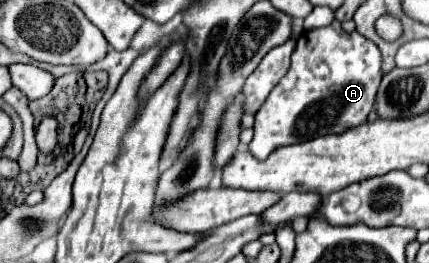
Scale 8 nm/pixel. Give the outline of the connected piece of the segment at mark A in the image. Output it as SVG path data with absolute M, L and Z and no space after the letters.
M340 21L304 31L296 39L292 65L256 113L254 139L248 149L266 159L272 149L302 143L330 133L344 133L366 121L382 77L382 53L376 43L358 31L346 33Z

